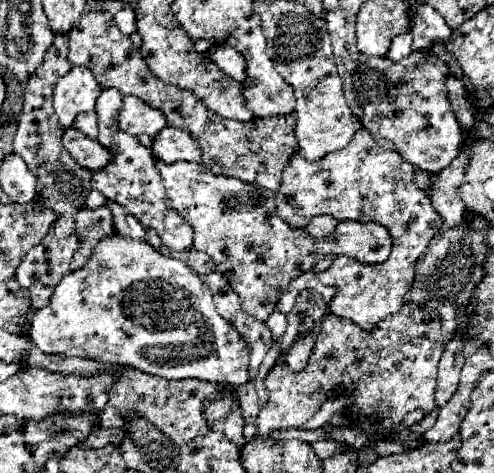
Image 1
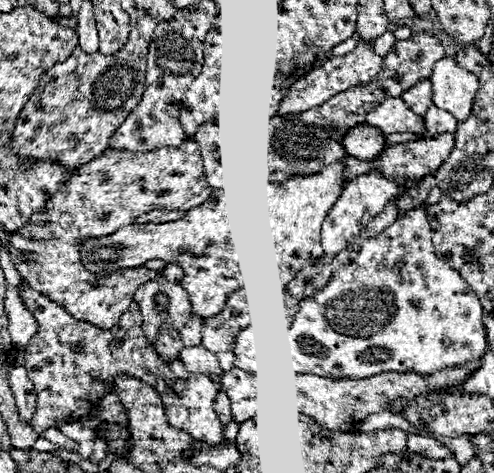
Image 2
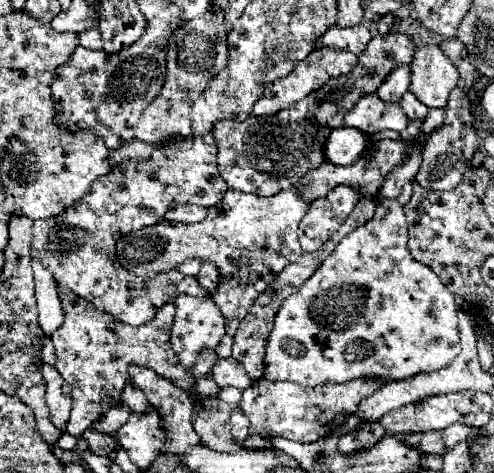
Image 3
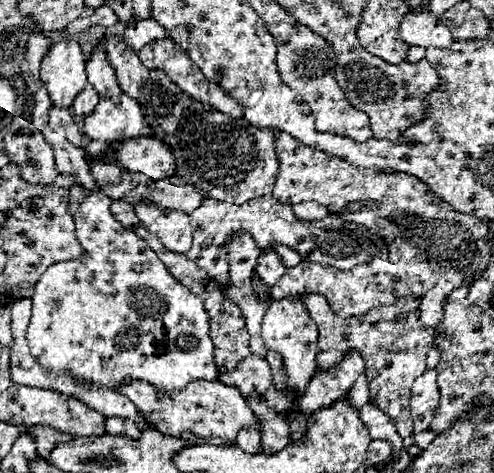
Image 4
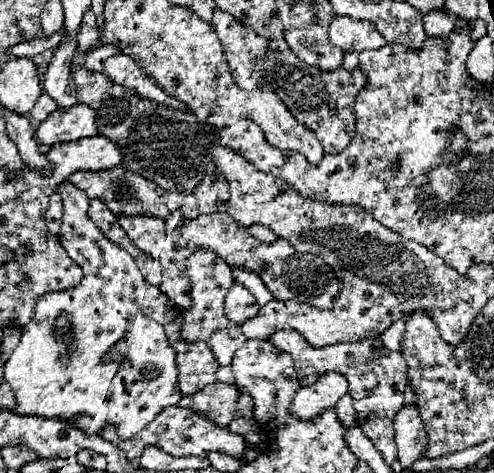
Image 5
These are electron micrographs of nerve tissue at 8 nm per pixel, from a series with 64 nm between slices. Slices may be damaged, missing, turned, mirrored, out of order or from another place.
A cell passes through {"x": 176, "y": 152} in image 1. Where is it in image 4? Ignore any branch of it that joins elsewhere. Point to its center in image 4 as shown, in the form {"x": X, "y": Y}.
{"x": 148, "y": 158}

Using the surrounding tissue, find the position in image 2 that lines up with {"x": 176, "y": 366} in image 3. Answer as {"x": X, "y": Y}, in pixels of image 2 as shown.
{"x": 148, "y": 359}

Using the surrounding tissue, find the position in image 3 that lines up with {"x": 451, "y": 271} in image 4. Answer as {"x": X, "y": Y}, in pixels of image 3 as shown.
{"x": 59, "y": 267}

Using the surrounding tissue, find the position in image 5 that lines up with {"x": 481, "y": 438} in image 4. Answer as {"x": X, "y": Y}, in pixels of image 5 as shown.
{"x": 469, "y": 470}

